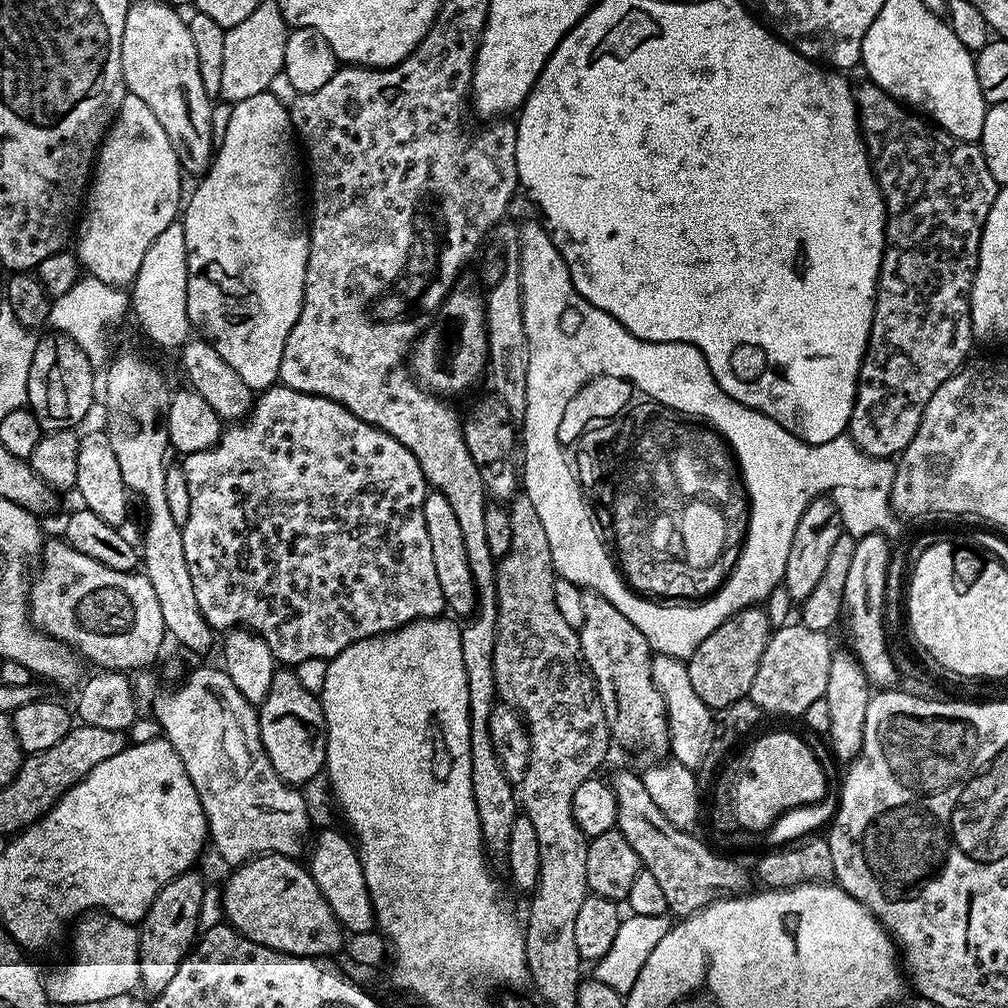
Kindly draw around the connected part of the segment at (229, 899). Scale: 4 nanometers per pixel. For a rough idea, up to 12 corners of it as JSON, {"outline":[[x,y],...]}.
{"outline":[[253,856],[224,884],[223,919],[286,956],[343,949],[299,859]]}

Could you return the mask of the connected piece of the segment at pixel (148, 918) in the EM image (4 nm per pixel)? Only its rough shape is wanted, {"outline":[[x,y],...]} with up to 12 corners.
{"outline":[[189,870],[140,921],[140,988],[164,992],[201,931],[204,880]]}

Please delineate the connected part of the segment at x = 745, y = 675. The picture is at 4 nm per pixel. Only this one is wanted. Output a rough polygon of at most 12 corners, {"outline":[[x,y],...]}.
{"outline":[[742,608],[686,663],[708,708],[751,693],[773,631]]}

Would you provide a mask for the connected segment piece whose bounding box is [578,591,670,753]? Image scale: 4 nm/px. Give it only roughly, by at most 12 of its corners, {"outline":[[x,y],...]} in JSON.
{"outline":[[585,591],[580,645],[611,739],[670,748],[638,626]]}

